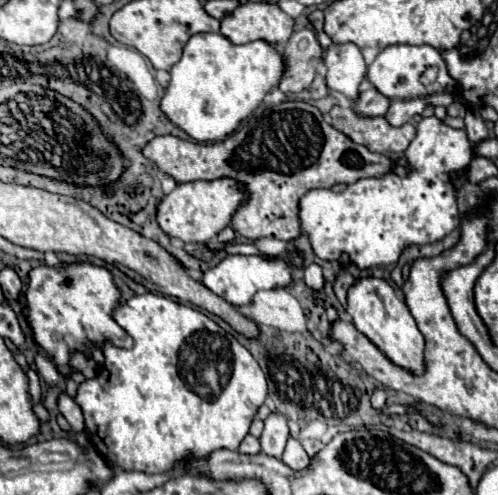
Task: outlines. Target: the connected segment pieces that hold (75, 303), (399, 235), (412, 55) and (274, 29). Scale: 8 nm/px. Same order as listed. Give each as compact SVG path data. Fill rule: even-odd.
M70 264L60 270L38 266L30 272L26 290L26 320L34 330L34 342L54 356L64 376L70 374L70 350L82 350L88 354L84 342L100 346L104 340L110 340L120 348L132 346L132 338L112 320L112 310L116 308L118 298L120 294L112 282L112 274L100 266Z
M435 116L423 118L417 126L416 138L406 150L406 160L410 164L406 176L396 176L394 172L388 172L380 178L362 178L350 184L344 192L310 190L300 198L298 218L302 230L310 238L314 254L328 262L340 262L342 254L348 254L350 262L354 262L360 270L372 270L396 264L400 254L408 246L434 244L442 240L460 224L452 172L462 172L464 168L468 168L472 157L472 144L464 129L454 129Z
M410 44L388 46L368 66L366 78L382 96L388 96L388 100L396 100L396 98L412 100L418 96L434 94L434 92L454 92L454 88L456 88L456 82L448 76L448 70L446 70L446 64L444 64L440 52L432 46L410 46ZM428 66L436 66L438 76L432 84L422 84L422 74L426 72Z
M248 2L238 6L232 14L222 20L220 34L232 44L248 44L264 40L280 46L288 42L294 30L294 20L284 14L278 6L266 2Z

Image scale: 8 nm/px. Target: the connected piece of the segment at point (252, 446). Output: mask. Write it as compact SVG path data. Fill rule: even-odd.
M248 434L244 440L242 440L242 444L240 444L240 448L238 448L242 454L258 454L260 452L260 442L258 442L258 438L254 438L252 434Z

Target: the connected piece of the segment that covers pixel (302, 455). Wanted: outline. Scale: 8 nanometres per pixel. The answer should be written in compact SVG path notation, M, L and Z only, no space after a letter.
M290 438L288 444L286 444L282 462L288 464L292 470L304 470L304 468L308 468L308 464L310 464L310 456L304 452L304 448L302 448L302 444L300 444L298 440Z

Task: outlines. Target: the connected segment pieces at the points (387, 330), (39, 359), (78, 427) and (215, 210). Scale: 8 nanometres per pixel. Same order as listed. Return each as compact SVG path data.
M362 278L348 290L348 308L346 312L352 316L354 326L362 332L372 344L380 348L380 352L392 360L392 364L404 368L414 376L422 376L426 372L424 366L424 336L416 328L416 322L408 310L408 306L398 298L394 288L376 278Z
M36 354L36 368L38 368L38 372L44 376L46 384L56 384L58 372L56 372L56 368L50 364L50 360L46 360L42 354Z
M60 392L60 396L58 396L58 408L60 408L60 412L64 414L64 418L70 422L70 426L76 432L82 432L84 430L82 412L80 412L78 404L68 396L68 392Z
M220 178L220 180L212 180L212 182L204 182L204 180L186 182L186 184L178 184L170 194L164 196L164 200L158 204L156 220L158 220L158 226L170 238L178 238L182 242L206 244L222 228L226 228L230 224L232 214L236 212L236 208L240 206L240 202L244 198L246 198L244 188L228 178Z

